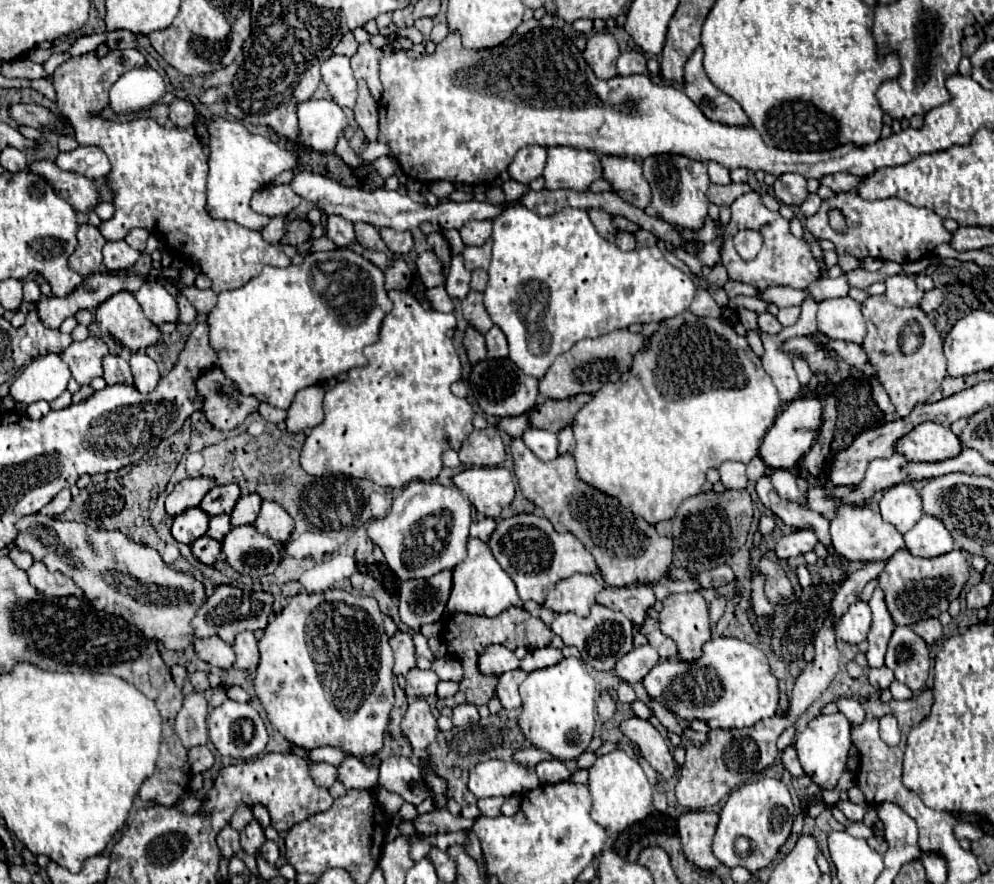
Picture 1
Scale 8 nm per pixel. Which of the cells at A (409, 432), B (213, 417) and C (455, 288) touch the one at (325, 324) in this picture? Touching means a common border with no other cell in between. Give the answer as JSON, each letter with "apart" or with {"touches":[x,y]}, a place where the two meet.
{"A":{"touches":[376,335]},"B":{"touches":[225,376]},"C":"apart"}

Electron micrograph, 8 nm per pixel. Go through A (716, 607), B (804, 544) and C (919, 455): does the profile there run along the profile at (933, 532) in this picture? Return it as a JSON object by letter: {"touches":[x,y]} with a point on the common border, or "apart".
{"A":"apart","B":"apart","C":"apart"}

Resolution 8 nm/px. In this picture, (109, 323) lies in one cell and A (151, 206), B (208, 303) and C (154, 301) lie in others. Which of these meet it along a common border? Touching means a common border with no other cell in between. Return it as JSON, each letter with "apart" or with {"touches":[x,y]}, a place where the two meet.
{"A":"apart","B":"apart","C":{"touches":[143,311]}}

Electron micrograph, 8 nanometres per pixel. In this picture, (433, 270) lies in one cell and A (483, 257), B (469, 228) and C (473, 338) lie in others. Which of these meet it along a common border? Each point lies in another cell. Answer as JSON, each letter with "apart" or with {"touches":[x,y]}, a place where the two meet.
{"A":"apart","B":"apart","C":"apart"}

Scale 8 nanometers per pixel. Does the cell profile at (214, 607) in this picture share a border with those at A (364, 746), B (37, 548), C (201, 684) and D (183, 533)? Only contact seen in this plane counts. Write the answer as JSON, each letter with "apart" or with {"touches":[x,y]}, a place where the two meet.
{"A":{"touches":[267,622]},"B":{"touches":[194,617]},"C":"apart","D":"apart"}

